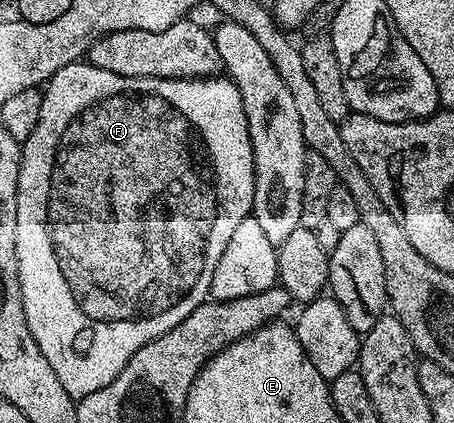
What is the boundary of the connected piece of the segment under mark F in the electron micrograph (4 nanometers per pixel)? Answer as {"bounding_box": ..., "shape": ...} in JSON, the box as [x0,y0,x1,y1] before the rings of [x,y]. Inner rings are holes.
{"bounding_box":[17,63,255,399],"shape":[[[76,63],[61,67],[61,71],[46,82],[41,119],[37,119],[33,135],[21,145],[17,179],[17,271],[29,331],[37,347],[41,347],[41,355],[49,359],[49,367],[53,367],[57,379],[61,379],[61,387],[65,387],[71,397],[78,399],[101,391],[101,387],[109,387],[109,383],[121,375],[125,363],[129,363],[145,343],[177,327],[194,306],[208,298],[213,270],[217,267],[217,259],[221,259],[221,251],[225,251],[225,243],[229,243],[241,219],[252,216],[254,190],[255,164],[245,107],[230,77],[126,77],[86,63]]]}

